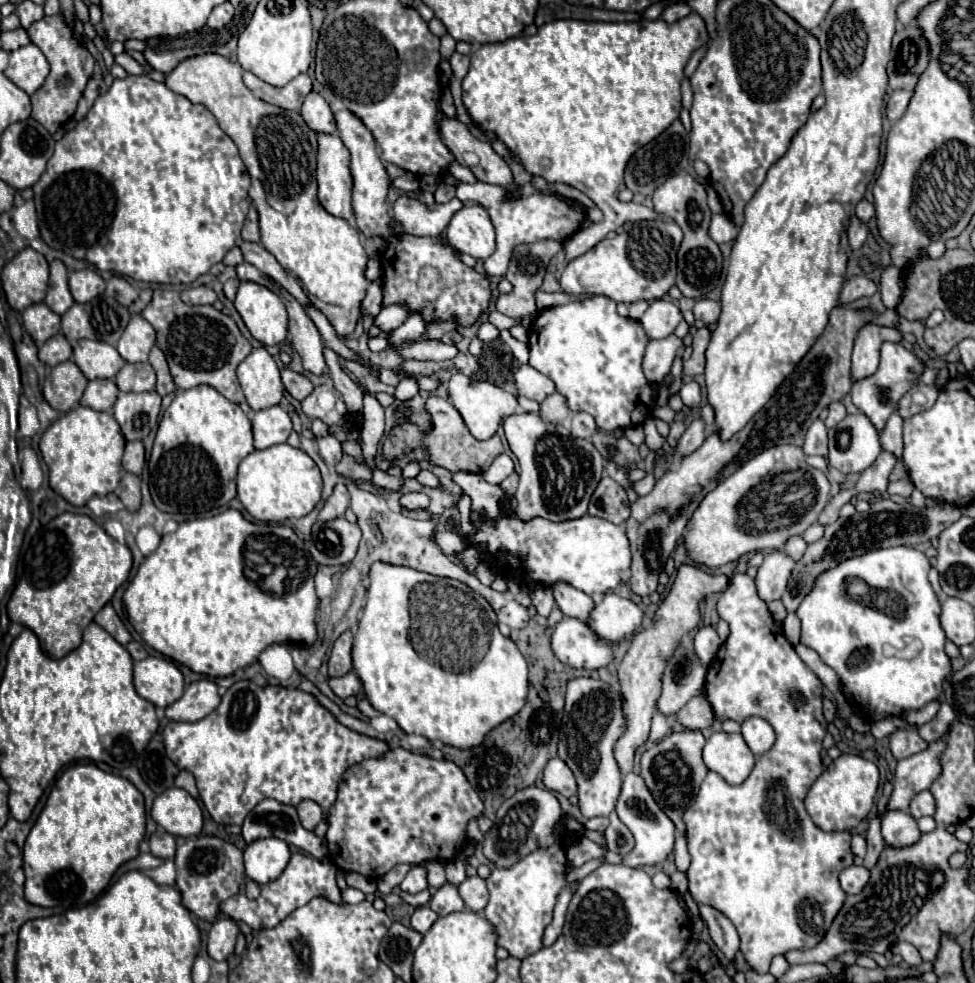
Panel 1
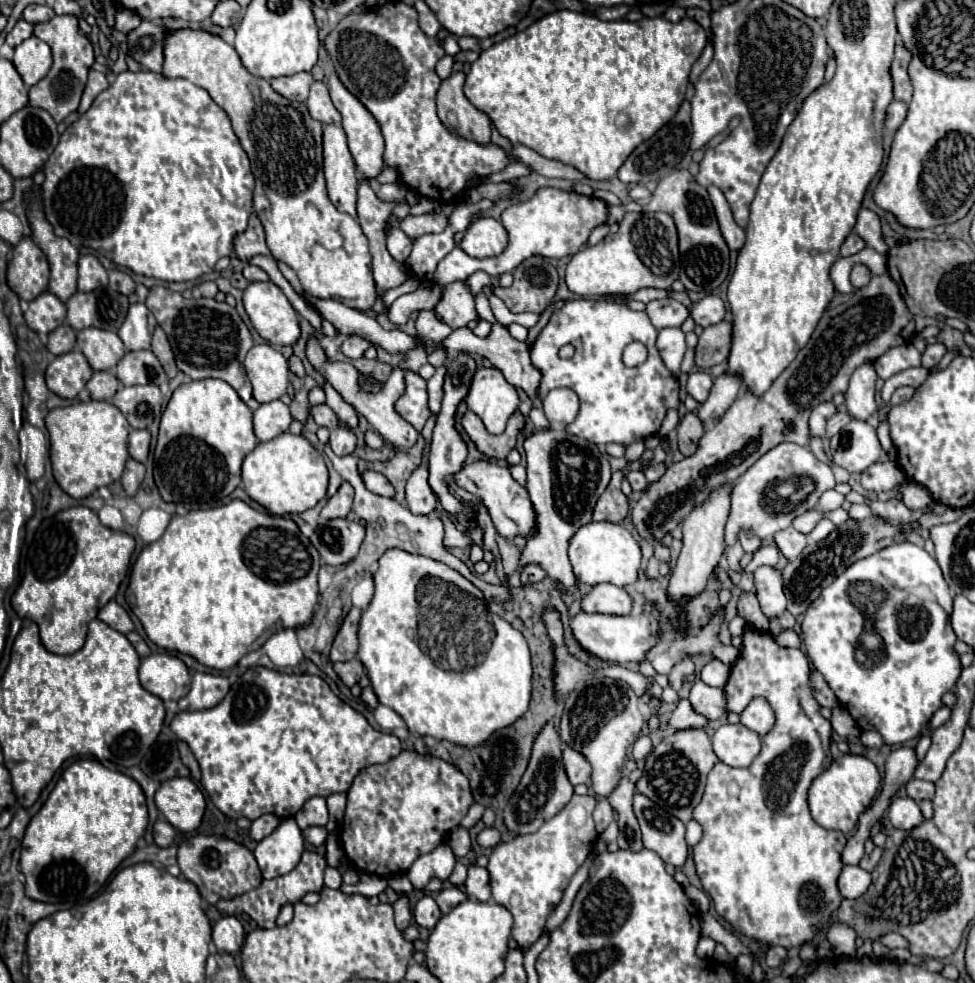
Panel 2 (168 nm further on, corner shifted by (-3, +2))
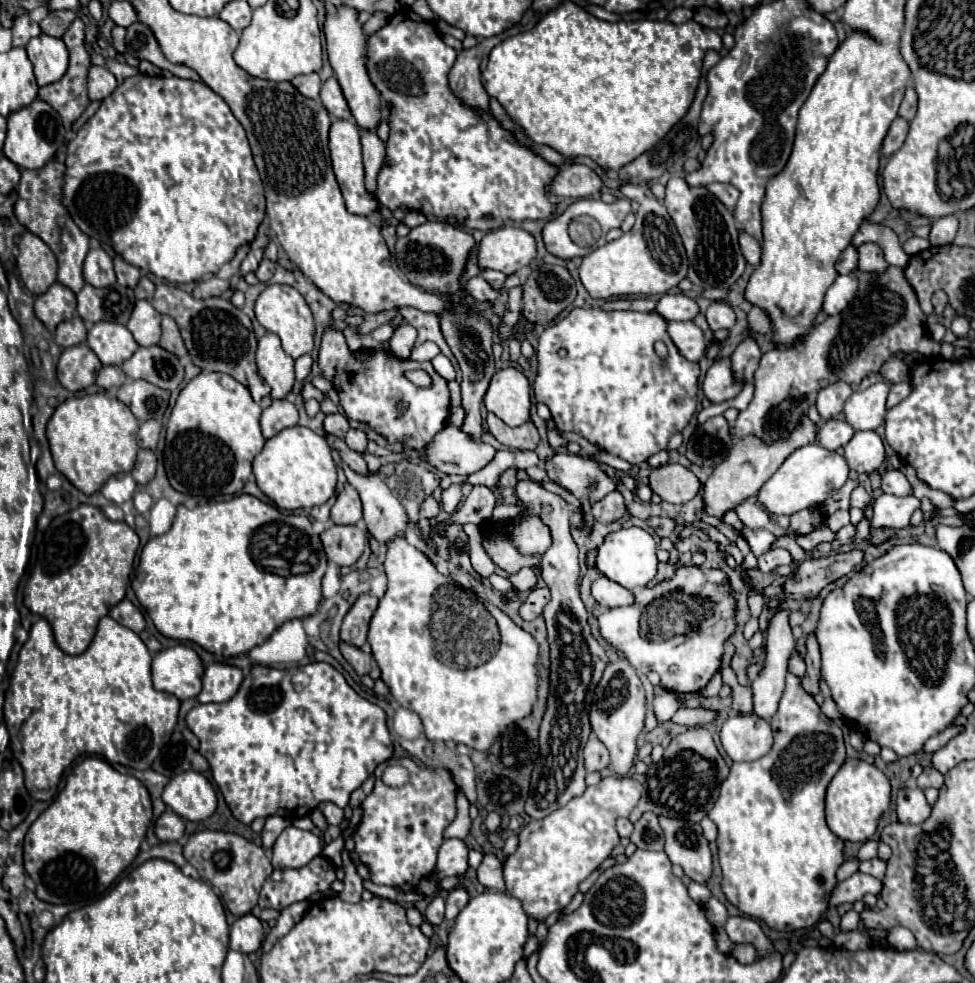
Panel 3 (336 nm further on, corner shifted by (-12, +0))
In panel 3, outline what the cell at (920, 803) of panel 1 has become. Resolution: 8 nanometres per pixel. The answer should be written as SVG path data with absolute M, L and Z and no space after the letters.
M931 766L923 768L921 776L917 778L917 786L919 786L921 790L925 790L925 788L937 788L937 790L939 790L941 784L943 784L943 774L941 774L939 770L931 768Z

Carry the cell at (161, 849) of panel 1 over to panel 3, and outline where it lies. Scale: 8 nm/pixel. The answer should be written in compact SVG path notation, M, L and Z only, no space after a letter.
M171 810L163 812L163 814L155 820L155 836L157 836L161 842L181 840L181 838L183 838L183 832L185 832L183 818L177 816L177 814L171 812Z

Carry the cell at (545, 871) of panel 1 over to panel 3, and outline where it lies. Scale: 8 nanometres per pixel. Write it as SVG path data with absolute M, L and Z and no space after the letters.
M609 774L599 780L595 786L587 786L587 790L581 796L575 796L573 800L567 802L567 806L557 808L549 816L541 820L531 820L525 824L519 832L519 848L515 854L511 854L503 866L505 874L505 886L511 896L519 898L523 902L523 908L529 916L535 916L537 920L545 920L551 912L557 912L565 908L571 898L577 894L577 886L605 860L611 856L613 848L621 842L617 830L615 830L615 820L621 814L631 814L631 810L637 806L639 796L641 796L643 784L631 776L619 776L619 774Z

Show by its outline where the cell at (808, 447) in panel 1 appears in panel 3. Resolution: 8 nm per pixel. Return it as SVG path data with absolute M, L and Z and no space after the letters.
M843 380L821 388L819 396L817 396L817 410L819 410L821 418L829 420L835 414L843 412L843 404L851 396L851 392L853 392L853 388Z

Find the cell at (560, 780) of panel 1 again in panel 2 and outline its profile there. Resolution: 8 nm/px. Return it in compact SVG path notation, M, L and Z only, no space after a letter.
M564 746L562 762L564 762L564 770L566 770L566 776L572 782L572 786L590 784L590 766L582 754L576 754L576 750Z

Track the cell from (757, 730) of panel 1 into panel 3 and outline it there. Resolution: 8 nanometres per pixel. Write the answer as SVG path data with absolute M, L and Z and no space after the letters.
M779 610L769 622L767 634L765 634L765 656L763 656L763 666L759 670L759 676L751 682L751 692L753 692L753 712L757 716L765 716L767 720L773 716L777 710L777 700L781 700L781 692L785 688L785 676L787 676L787 662L795 654L795 638L791 634L789 626L789 612Z

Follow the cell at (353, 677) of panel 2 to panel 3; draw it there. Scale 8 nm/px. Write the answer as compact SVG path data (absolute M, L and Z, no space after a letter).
M341 642L339 648L341 648L341 654L345 656L345 660L355 668L355 672L359 676L369 674L369 670L371 670L371 654L367 650L361 650L361 648L351 646L347 642Z

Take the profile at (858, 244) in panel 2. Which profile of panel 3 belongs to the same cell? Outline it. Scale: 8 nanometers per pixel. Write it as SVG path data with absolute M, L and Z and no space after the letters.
M849 246L839 256L835 270L837 270L837 274L851 274L855 268L857 268L857 250L853 246Z

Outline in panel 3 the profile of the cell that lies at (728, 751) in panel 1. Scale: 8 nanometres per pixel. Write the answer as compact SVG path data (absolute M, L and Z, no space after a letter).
M737 714L725 720L721 744L731 760L757 760L773 746L773 732L765 718L757 714Z

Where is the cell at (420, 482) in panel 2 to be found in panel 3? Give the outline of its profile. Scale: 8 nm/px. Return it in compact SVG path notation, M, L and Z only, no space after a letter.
M425 498L423 500L423 504L421 504L421 516L423 518L429 518L429 520L433 520L433 518L437 518L437 500L433 500L433 498Z

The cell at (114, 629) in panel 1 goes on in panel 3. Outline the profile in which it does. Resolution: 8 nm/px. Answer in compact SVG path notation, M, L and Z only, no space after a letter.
M123 598L117 606L113 606L109 610L109 616L113 620L117 620L119 624L131 628L133 632L141 632L145 628L145 618L143 618L141 610L137 606L133 606L127 598Z

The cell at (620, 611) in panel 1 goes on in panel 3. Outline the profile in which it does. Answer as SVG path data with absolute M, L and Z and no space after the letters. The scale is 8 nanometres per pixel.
M599 576L593 580L593 586L591 586L591 592L595 596L595 600L601 604L601 606L629 606L633 604L633 594L623 588L621 584L609 580L607 576Z

